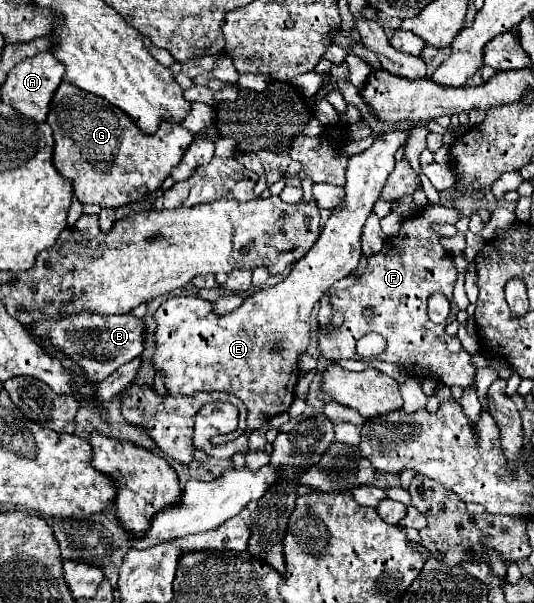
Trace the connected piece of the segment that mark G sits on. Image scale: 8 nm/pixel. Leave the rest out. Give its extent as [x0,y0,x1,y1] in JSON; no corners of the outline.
[46,82,194,208]

